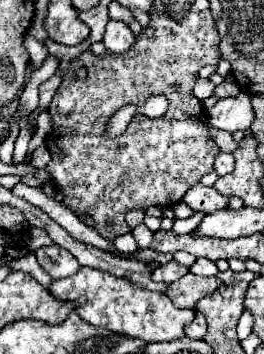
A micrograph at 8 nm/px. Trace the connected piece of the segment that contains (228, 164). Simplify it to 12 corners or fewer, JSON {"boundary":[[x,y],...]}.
{"boundary":[[232,153],[216,155],[214,171],[228,175],[234,169]]}

